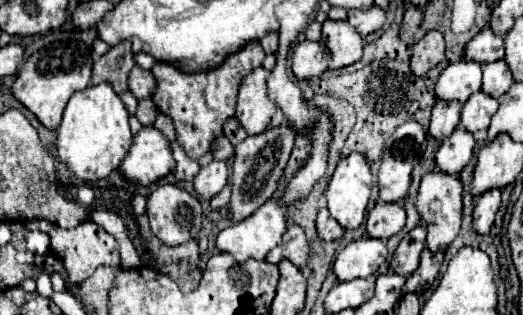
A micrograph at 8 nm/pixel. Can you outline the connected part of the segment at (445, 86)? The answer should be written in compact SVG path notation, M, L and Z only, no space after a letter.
M459 60L449 64L435 86L435 94L441 100L465 102L473 92L481 88L481 64L475 60Z

